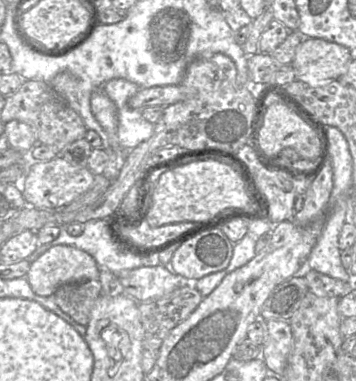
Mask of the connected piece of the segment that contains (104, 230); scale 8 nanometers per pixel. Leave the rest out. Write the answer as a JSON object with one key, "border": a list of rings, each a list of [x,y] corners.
{"border":[[[106,219],[90,220],[83,223],[83,232],[79,236],[71,236],[66,226],[60,226],[58,237],[52,242],[38,245],[26,259],[31,263],[44,252],[56,245],[71,245],[90,254],[101,270],[109,270],[119,275],[127,271],[160,265],[158,255],[139,256],[121,250],[112,240]]]}

